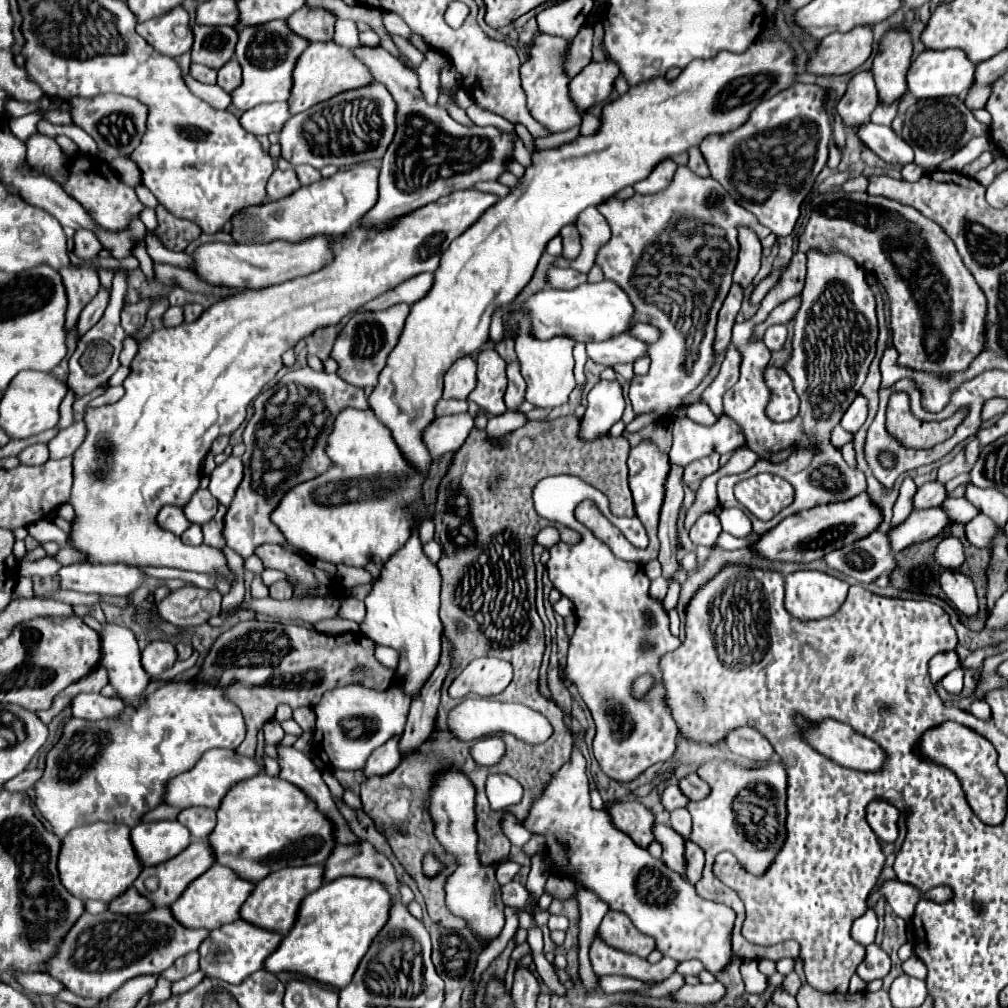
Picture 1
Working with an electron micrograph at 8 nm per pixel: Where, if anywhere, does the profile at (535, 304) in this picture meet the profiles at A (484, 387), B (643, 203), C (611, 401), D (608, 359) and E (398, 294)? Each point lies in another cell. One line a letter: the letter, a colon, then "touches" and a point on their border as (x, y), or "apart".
A: apart
B: touches (625, 293)
C: apart
D: touches (608, 338)
E: apart

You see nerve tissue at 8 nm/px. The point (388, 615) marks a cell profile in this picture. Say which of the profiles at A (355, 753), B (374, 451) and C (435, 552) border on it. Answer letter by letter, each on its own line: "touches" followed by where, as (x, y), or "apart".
A: touches (404, 691)
B: touches (402, 544)
C: touches (426, 555)

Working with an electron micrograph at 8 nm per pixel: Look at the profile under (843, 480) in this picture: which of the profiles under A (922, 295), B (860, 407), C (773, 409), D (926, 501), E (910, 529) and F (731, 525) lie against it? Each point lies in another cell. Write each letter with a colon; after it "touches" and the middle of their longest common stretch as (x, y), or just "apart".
A: touches (839, 253)
B: touches (847, 408)
C: touches (770, 399)
D: apart
E: apart
F: touches (731, 507)

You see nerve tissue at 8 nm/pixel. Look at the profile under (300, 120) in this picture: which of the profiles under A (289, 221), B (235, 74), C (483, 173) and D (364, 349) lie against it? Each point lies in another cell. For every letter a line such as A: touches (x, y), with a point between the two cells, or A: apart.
A: touches (358, 163)
B: apart
C: touches (395, 114)
D: apart

